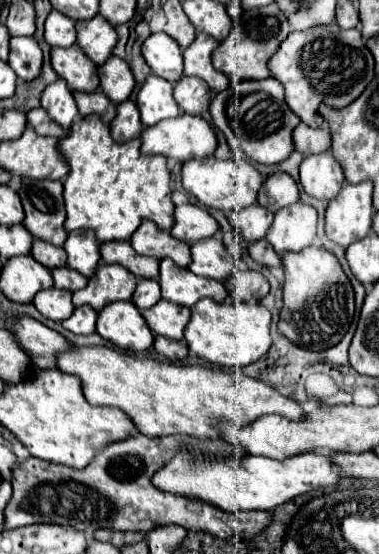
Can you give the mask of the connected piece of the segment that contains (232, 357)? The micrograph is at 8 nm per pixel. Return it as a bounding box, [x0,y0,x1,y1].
[185,298,271,368]

